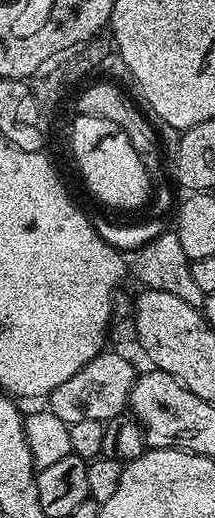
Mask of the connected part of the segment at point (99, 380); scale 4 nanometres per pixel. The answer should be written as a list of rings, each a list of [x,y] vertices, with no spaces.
[[[102,351],[95,359],[91,359],[91,363],[75,371],[71,379],[59,383],[59,387],[55,387],[55,391],[48,395],[48,412],[59,415],[59,419],[63,419],[68,426],[80,423],[83,419],[95,419],[104,423],[122,416],[126,412],[139,373],[138,370],[133,370],[132,363],[123,354],[109,352]]]

